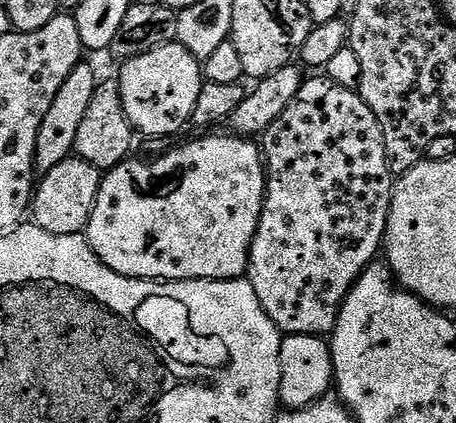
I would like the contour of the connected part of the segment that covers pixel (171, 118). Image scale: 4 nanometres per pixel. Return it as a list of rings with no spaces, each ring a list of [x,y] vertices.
[[[177,42],[157,46],[157,50],[149,50],[132,60],[122,61],[123,68],[117,73],[119,89],[121,90],[121,102],[125,106],[125,114],[129,118],[132,128],[136,133],[147,136],[175,136],[183,127],[191,124],[193,106],[197,106],[197,94],[201,94],[205,77],[201,62],[185,50]]]

